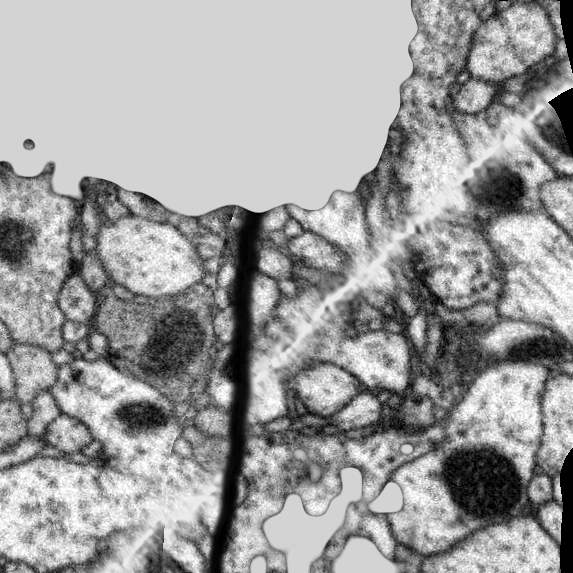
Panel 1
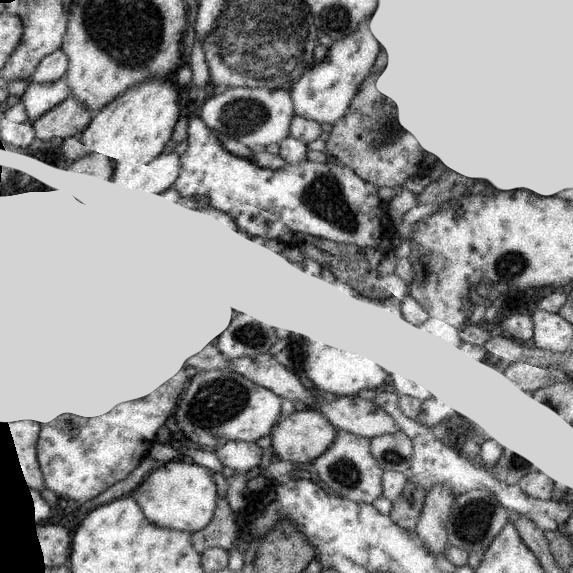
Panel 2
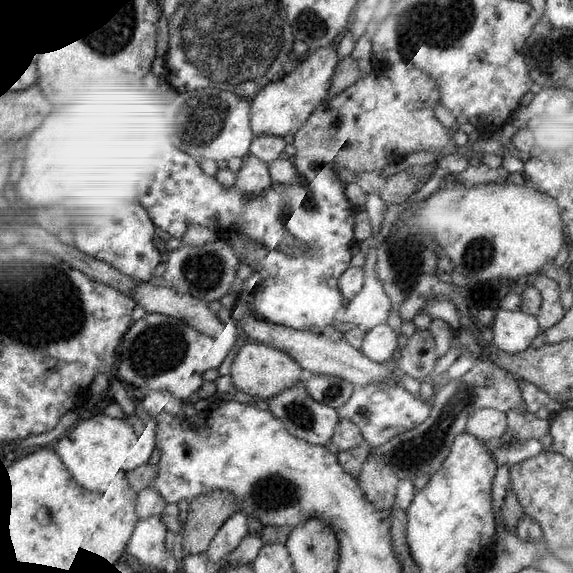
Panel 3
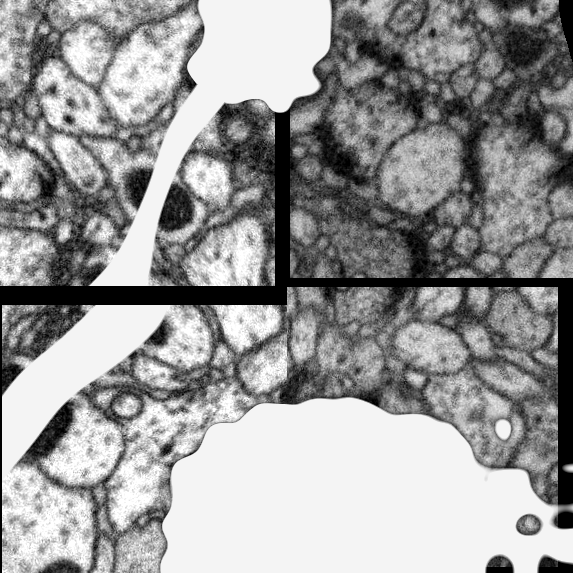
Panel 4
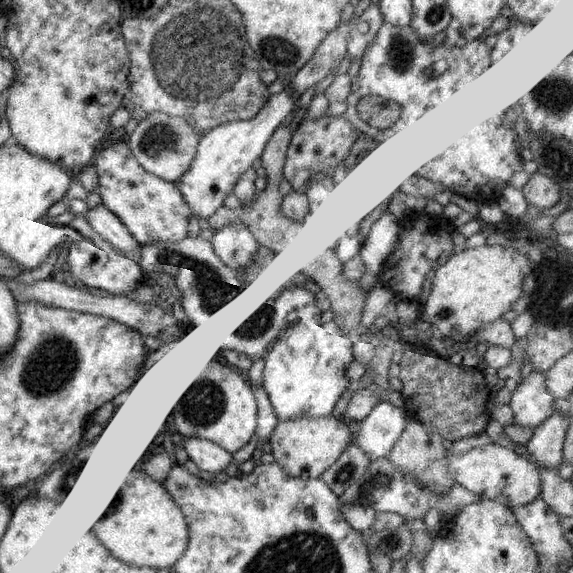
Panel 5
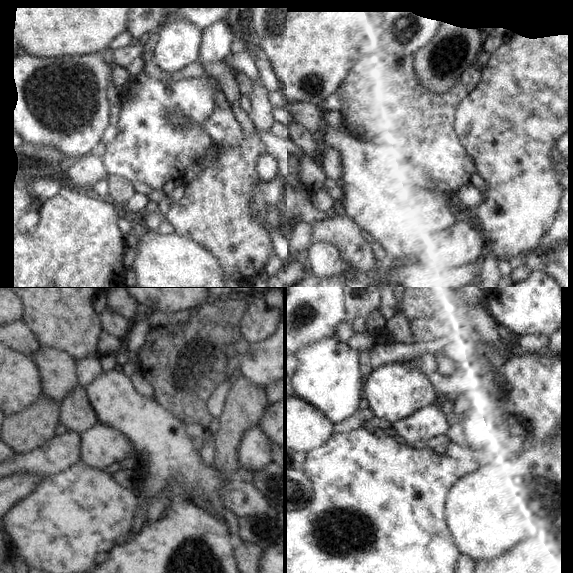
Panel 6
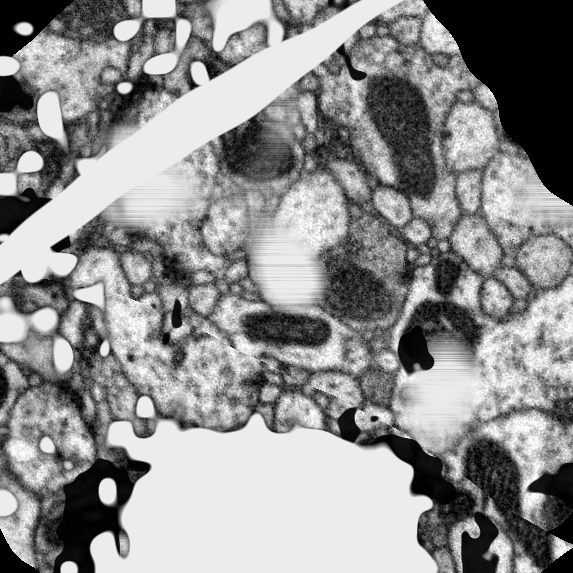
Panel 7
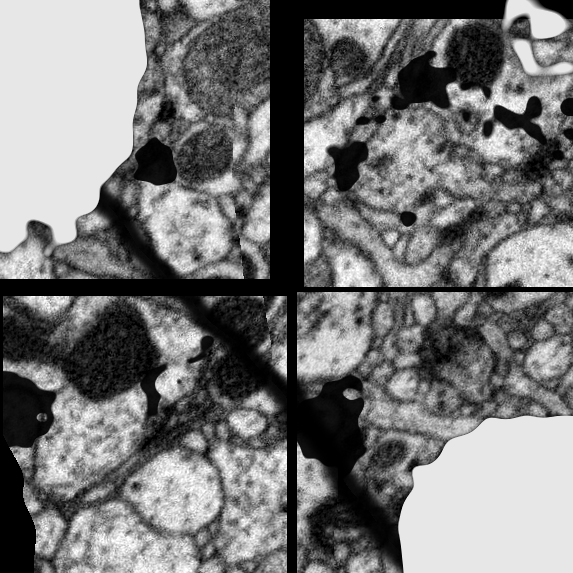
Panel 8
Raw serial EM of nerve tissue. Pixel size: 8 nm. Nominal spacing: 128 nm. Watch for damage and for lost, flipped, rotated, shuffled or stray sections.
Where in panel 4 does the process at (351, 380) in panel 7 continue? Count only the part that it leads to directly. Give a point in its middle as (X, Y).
(263, 371)

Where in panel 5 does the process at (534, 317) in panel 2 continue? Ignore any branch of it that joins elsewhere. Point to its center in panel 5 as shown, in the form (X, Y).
(533, 400)

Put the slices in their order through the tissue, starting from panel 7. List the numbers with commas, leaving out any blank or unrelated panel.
7, 1, 6, 4, 5, 8, 3, 2

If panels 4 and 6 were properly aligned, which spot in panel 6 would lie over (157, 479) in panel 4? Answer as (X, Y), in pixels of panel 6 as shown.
(404, 544)

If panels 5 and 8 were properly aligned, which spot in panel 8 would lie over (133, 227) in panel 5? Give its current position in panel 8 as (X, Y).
(169, 250)

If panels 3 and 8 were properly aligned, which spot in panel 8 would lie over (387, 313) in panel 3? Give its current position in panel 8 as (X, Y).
(420, 347)

